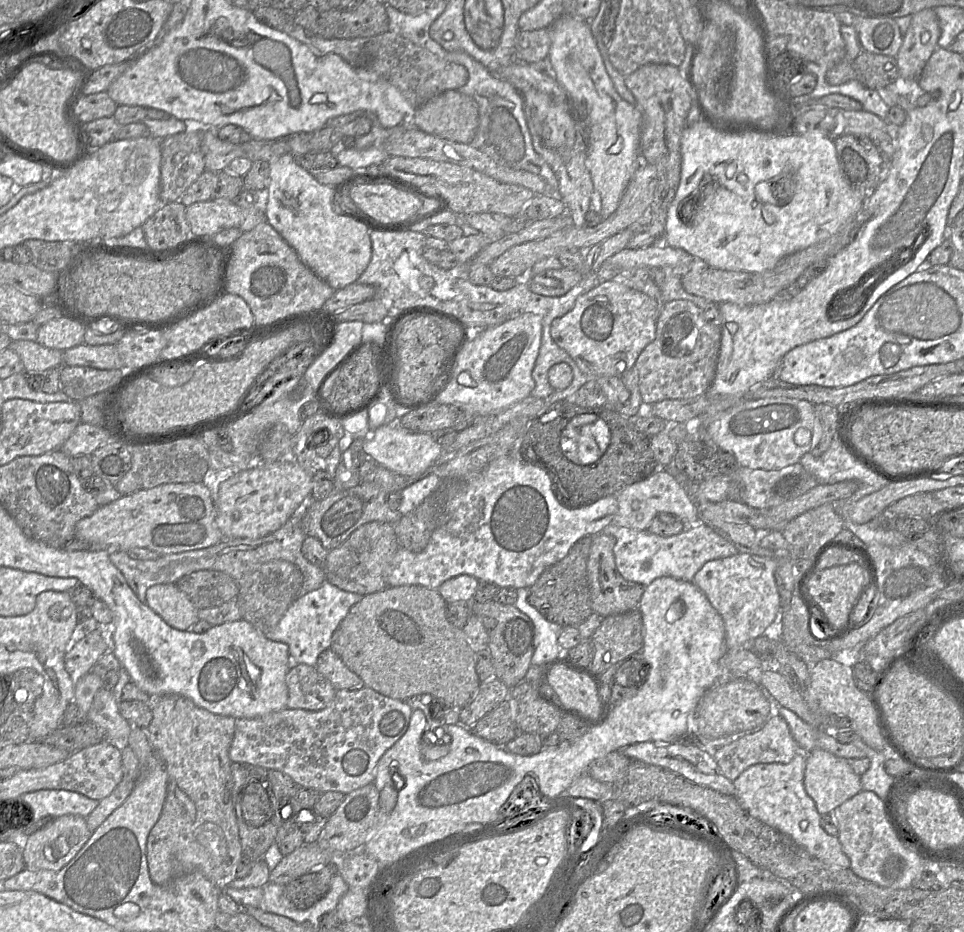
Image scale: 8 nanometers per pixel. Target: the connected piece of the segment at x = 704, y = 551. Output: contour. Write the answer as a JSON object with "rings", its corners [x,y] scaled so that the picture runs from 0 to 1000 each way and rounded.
{"rings":[[[727,560],[705,573],[694,576],[639,562],[629,564],[623,573],[633,574],[638,578],[638,605],[644,618],[668,630],[679,621],[691,618],[718,624],[721,616],[732,603],[767,593],[757,580]]]}

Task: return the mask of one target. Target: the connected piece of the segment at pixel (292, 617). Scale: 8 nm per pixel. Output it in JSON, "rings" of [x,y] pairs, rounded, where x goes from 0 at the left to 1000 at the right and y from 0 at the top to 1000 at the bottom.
{"rings":[[[337,624],[332,630],[309,641],[298,653],[287,672],[276,679],[286,689],[299,692],[303,712],[328,715],[333,700],[343,694],[344,682],[363,652],[378,638],[359,635]]]}

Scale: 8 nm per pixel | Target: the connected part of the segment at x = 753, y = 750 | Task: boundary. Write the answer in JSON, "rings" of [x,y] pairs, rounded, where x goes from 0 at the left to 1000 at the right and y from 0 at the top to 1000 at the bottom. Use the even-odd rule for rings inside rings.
{"rings":[[[807,766],[800,769],[788,783],[772,789],[742,806],[741,814],[749,829],[756,837],[763,837],[767,832],[786,819],[818,819],[828,808],[829,802],[824,794],[816,775]]]}

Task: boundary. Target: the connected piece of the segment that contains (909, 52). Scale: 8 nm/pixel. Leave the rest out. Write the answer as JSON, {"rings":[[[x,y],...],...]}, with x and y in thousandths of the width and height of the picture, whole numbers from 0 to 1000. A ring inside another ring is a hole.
{"rings":[[[968,9],[947,16],[946,23],[929,59],[933,82],[953,84],[960,69],[973,50],[976,32]]]}

